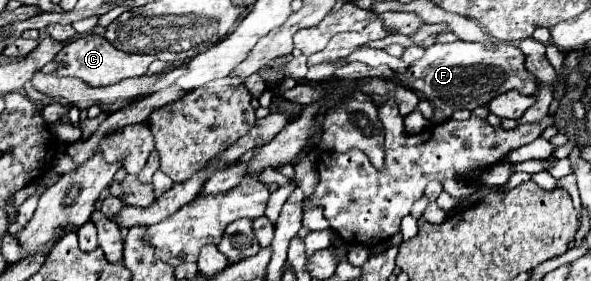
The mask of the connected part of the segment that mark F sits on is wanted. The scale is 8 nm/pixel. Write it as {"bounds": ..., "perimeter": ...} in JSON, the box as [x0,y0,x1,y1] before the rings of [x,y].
{"bounds":[396,41,538,121],"perimeter":[[[464,41],[432,45],[426,49],[422,59],[418,59],[404,73],[398,73],[396,79],[400,85],[422,93],[436,109],[438,121],[450,119],[450,115],[458,109],[472,111],[480,105],[488,105],[490,99],[510,89],[516,89],[522,95],[534,95],[538,89],[538,81],[524,67],[522,51],[508,43],[496,43],[496,47],[490,49],[486,49],[482,43]]]}

